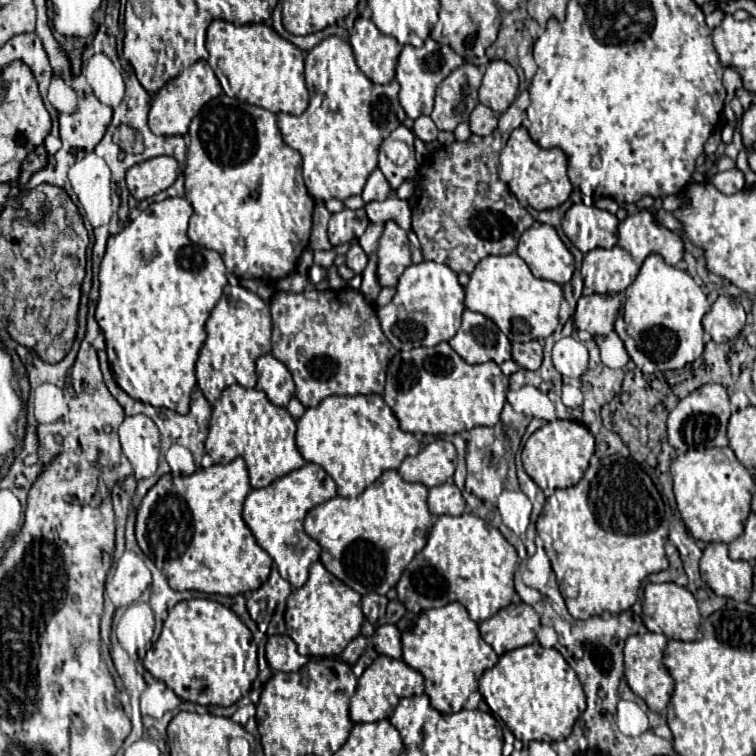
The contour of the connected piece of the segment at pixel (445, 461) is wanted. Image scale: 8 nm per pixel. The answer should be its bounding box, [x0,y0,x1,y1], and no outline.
[399,440,457,488]

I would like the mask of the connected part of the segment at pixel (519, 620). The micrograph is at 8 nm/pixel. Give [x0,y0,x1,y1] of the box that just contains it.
[479,604,541,656]

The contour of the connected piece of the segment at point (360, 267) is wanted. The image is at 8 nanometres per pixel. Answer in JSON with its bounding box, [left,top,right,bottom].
[345,244,367,274]

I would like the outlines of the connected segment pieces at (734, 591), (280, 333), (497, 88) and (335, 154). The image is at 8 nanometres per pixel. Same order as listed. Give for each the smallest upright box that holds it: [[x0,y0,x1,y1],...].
[[701,544,751,602],[271,288,395,406],[479,60,519,114],[277,36,405,202]]

